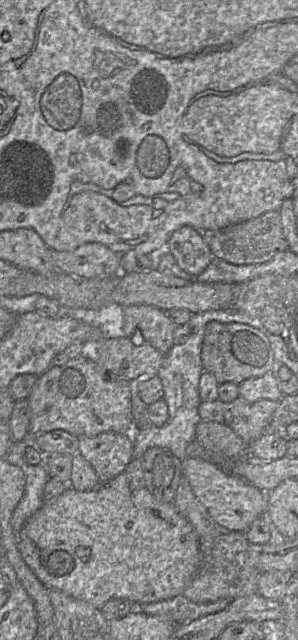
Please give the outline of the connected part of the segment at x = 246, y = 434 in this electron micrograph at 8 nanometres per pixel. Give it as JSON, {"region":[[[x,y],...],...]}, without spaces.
{"region":[[[237,398],[226,403],[217,399],[212,402],[201,402],[198,414],[201,420],[227,426],[249,446],[264,434],[264,427],[278,405],[279,401],[273,400],[246,403]]]}

